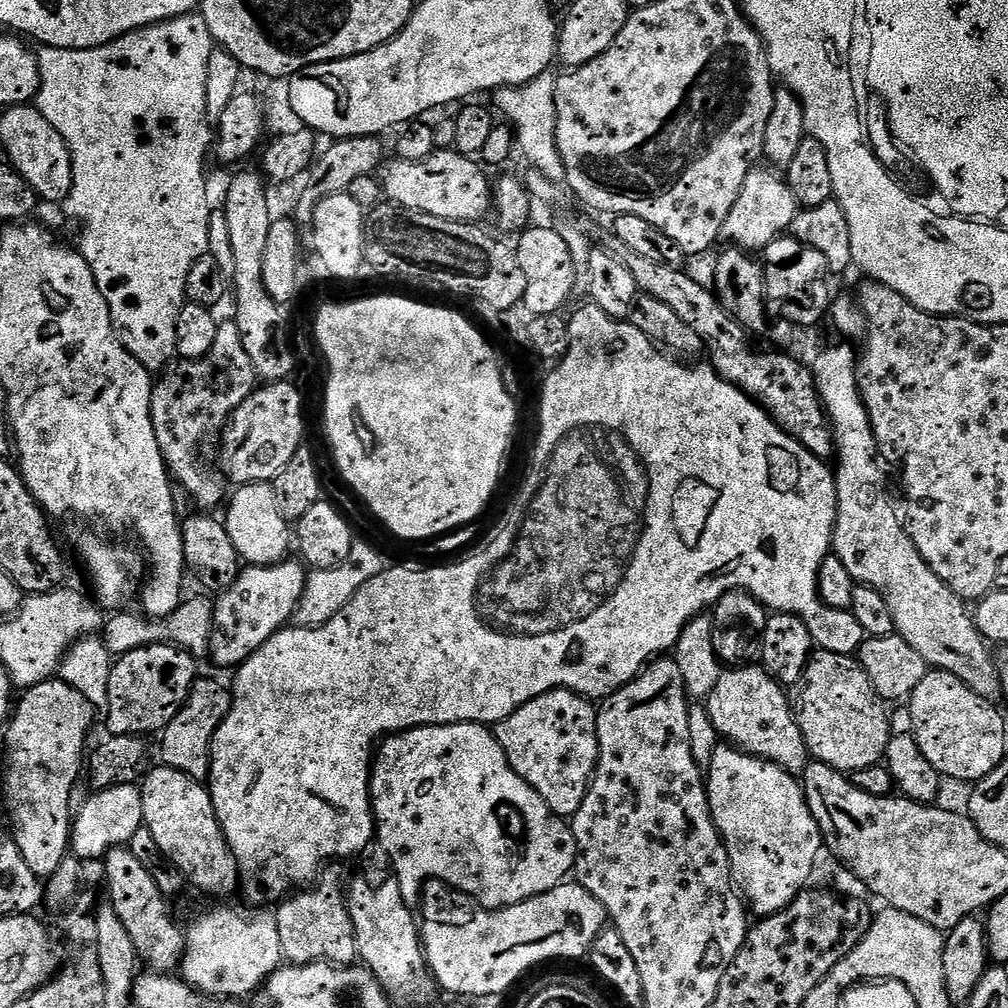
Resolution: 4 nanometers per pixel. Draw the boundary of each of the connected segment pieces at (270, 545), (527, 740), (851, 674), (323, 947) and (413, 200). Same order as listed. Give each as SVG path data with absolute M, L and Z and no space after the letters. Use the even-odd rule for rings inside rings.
M271 483L267 484L242 484L235 489L236 493L231 493L227 501L228 516L223 517L226 530L230 534L230 542L234 542L234 550L238 550L241 561L245 565L249 564L276 564L279 560L285 559L289 555L288 544L293 543L294 536L290 531L290 522L282 518L278 510L278 498L274 498L274 490Z
M551 688L546 694L526 702L514 714L507 716L501 724L495 725L496 741L502 746L512 769L531 786L534 791L550 806L554 815L561 818L575 816L578 806L588 793L592 775L596 773L598 760L598 726L596 714L598 708L587 696L580 696L568 688Z
M813 651L798 691L794 715L815 763L851 774L883 761L890 738L890 712L855 655Z
M331 868L323 873L315 886L297 891L275 905L280 955L289 965L327 962L348 966L357 959L354 922L348 913L348 897L342 884L340 888L339 870Z
M437 150L430 154L430 158L422 158L422 162L389 159L379 176L384 183L384 192L388 195L385 197L406 210L434 214L434 218L480 222L494 208L494 184L491 179L488 181L483 170L471 156L463 156L455 150Z

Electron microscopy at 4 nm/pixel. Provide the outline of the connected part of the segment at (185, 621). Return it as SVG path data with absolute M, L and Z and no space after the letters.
M204 596L183 599L178 610L168 616L147 617L143 614L137 613L136 615L128 612L129 610L113 613L111 615L113 617L110 616L105 621L100 637L97 635L85 636L68 649L59 667L60 678L91 702L93 709L107 709L109 680L114 663L113 656L121 656L129 653L130 650L144 648L146 645L170 643L175 647L182 648L187 645L185 644L186 640L207 641L208 635L212 631L214 602L211 597Z

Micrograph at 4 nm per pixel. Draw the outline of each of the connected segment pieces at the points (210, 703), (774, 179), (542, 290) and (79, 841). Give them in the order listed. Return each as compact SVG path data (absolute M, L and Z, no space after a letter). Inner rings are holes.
M197 679L186 702L178 710L178 714L174 714L174 718L159 737L159 740L161 739L159 763L195 780L207 781L212 761L212 739L230 709L232 709L232 694L227 687L223 688L216 680Z
M753 166L750 174L746 174L746 182L742 182L742 194L738 194L738 202L734 202L719 237L721 241L731 242L735 247L752 254L770 246L770 242L781 239L782 234L788 232L790 222L794 222L798 211L794 194L790 194L787 179L781 173L779 176L776 173L779 171L771 167L760 167Z
M552 226L532 227L525 227L519 233L520 241L514 244L518 266L522 266L522 275L526 277L526 294L522 308L528 311L529 317L554 314L563 309L563 304L568 300L568 291L572 288L572 271L574 271L572 259L566 250L566 242L562 242L562 234L558 234Z
M115 784L113 788L102 788L91 794L81 808L79 805L72 822L70 852L81 862L99 861L112 848L128 845L137 830L144 827L142 794L136 784Z

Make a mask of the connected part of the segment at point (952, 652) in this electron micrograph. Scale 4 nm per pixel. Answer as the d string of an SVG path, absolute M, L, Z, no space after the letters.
M840 342L844 344L832 344L823 349L820 355L811 361L810 367L812 377L816 379L816 389L820 395L820 400L824 404L824 411L830 421L832 429L832 439L836 441L836 455L834 457L834 475L836 478L836 521L834 522L834 530L832 531L832 552L842 562L842 566L846 566L846 570L850 570L850 578L857 584L865 584L874 590L878 590L878 594L882 594L882 598L886 598L886 606L890 606L890 614L894 614L894 626L896 632L902 638L906 638L906 642L910 642L910 646L914 646L914 650L918 650L918 654L922 654L922 658L926 658L926 662L933 669L949 672L958 678L962 678L962 682L966 682L966 686L970 686L970 690L974 690L974 694L978 694L982 698L996 702L1001 699L1000 695L1000 675L996 670L996 662L993 653L988 653L989 645L986 643L979 630L976 628L976 622L971 611L966 609L965 601L959 596L954 595L947 586L942 582L942 578L938 578L938 574L934 574L934 570L930 570L930 566L926 566L926 562L922 558L922 554L918 554L918 550L914 546L914 542L908 537L907 527L896 517L896 508L892 505L892 500L888 497L888 488L884 485L884 472L880 469L882 465L882 457L879 448L876 447L876 435L872 429L872 423L868 417L868 411L864 405L864 400L860 397L860 386L858 383L858 352L851 343Z

